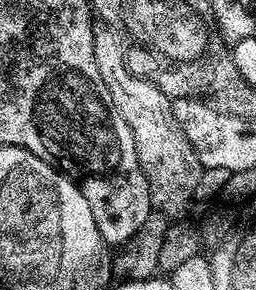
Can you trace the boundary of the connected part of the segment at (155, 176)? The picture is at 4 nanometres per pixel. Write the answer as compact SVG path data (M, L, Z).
M95 22L92 29L92 53L96 56L96 69L100 69L100 77L104 77L108 93L112 93L114 108L132 129L136 153L150 186L151 204L170 217L178 217L190 202L195 202L196 185L204 168L196 149L190 144L174 116L171 96L163 93L153 78L130 71L126 55L122 52L122 43L124 44L123 36L112 29L112 25Z

